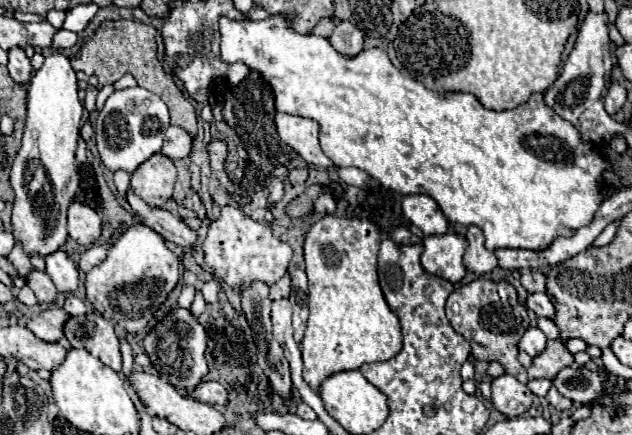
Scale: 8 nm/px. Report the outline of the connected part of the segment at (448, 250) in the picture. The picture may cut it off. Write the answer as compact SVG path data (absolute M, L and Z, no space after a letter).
M448 231L444 235L428 235L422 243L422 267L428 273L444 277L452 283L458 283L466 275L466 267L462 263L464 251L468 247L466 237Z

